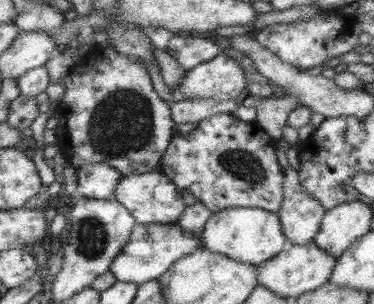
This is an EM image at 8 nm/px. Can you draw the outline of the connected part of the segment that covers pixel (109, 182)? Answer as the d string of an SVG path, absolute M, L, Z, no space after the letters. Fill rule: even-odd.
M108 163L84 165L77 170L79 196L91 199L112 199L124 174Z

